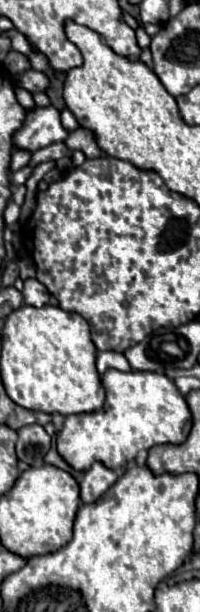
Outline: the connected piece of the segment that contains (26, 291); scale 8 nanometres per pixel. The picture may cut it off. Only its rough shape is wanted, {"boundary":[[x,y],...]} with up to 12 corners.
{"boundary":[[24,280],[22,296],[28,306],[48,304],[46,286]]}

